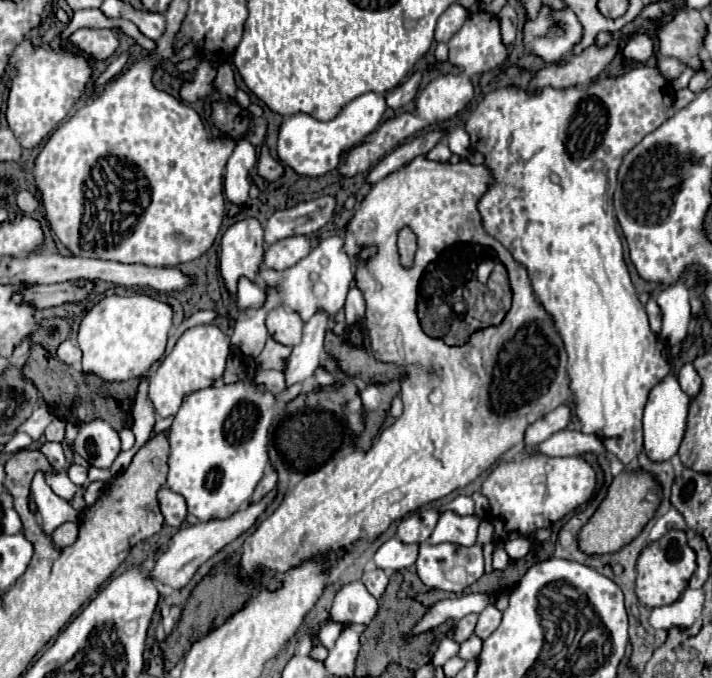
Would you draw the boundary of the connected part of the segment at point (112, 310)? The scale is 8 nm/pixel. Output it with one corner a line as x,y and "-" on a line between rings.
107,296
93,306
81,320
77,344
83,352
83,372
95,374
105,382
125,382
147,372
165,354
167,334
171,328
171,306
149,296

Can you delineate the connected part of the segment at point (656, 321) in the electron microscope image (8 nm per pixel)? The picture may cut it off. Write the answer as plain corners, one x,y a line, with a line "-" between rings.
651,298
651,300
647,302
645,310
647,310
647,314
649,314
649,324
651,324
651,330
653,330
655,334
659,334
659,332
661,332
661,310
659,310
657,302

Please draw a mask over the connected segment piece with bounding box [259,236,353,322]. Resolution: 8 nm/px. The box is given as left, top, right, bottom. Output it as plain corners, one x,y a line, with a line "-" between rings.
329,236
321,240
319,246
309,252
309,256
305,256
301,262
283,272
269,270
267,266
263,266
259,272
259,282
267,290
265,304
271,304
271,308
293,306
293,310
301,314
303,322
307,322
317,308
323,308
329,316
337,314
345,306
345,296
353,280
353,262
349,260
343,246
345,246
343,236

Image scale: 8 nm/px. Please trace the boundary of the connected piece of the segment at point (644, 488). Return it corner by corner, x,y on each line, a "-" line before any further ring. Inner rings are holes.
637,470
633,474
621,472
619,476
615,476
611,486
607,488
607,496
603,498
603,502
599,504
595,514
589,518
589,522
581,528
579,548
585,554
595,556
595,554
611,554
611,552
617,552
623,546
627,546
645,528
645,524
653,518
653,514
657,510
657,502
645,500
647,492
655,486
657,486
655,478
643,470

